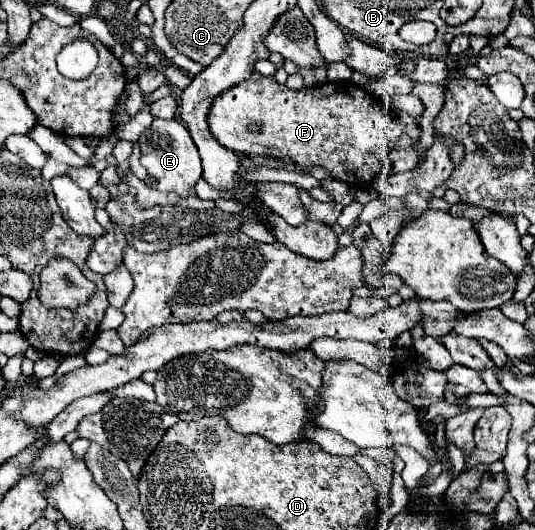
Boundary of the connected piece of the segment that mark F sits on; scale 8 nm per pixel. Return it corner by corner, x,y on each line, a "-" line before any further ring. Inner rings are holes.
251,73
247,81
215,99
209,113
209,129
223,147
235,153
273,159
291,157
301,169
323,167
337,181
367,187
391,173
389,155
399,137
407,135
419,141
421,135
421,127
397,123
379,102
351,81
291,91
273,77

